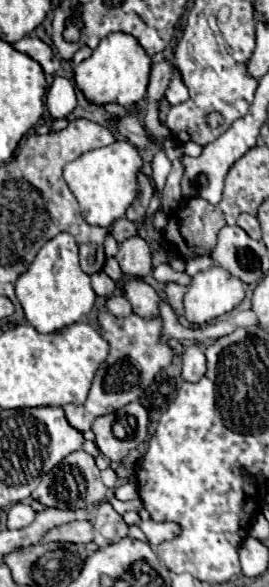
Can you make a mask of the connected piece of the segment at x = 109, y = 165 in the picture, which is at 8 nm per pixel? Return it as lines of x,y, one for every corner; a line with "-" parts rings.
115,142
105,148
97,148
81,154
63,168
63,178
79,202
81,216
91,226
111,226
117,218
125,216
125,210
137,196
137,172
143,160
131,142

